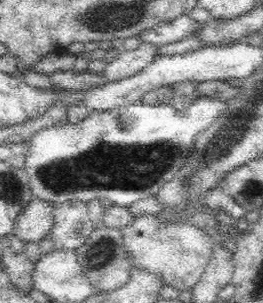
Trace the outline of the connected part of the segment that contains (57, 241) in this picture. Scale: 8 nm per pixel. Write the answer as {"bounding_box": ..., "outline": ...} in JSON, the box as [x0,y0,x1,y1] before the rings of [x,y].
{"bounding_box":[49,200,94,250],"outline":[[[72,200],[56,204],[54,227],[49,233],[56,250],[76,250],[90,238],[94,226],[90,221],[87,204]]]}

